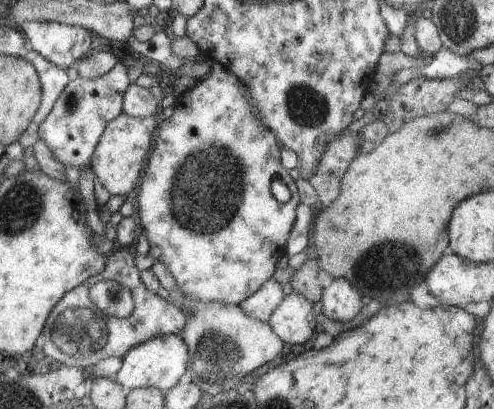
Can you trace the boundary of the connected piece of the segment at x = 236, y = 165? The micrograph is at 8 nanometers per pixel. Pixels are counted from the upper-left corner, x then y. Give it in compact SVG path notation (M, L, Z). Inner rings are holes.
M214 62L210 72L204 76L191 90L177 95L174 100L173 114L166 120L160 118L159 134L155 140L155 148L149 152L149 163L146 164L145 176L139 186L139 193L135 197L135 217L140 222L142 232L147 236L150 244L150 253L155 260L167 265L170 273L175 277L176 285L187 299L199 299L205 302L215 301L239 305L245 298L249 298L261 285L268 281L276 271L275 264L285 256L285 245L289 233L296 219L296 208L300 203L297 185L280 161L281 148L277 146L277 139L273 131L267 129L256 116L256 111L250 102L250 92L246 86L231 74L222 64ZM279 176L288 186L291 198L286 203L278 202L271 193L271 181Z

